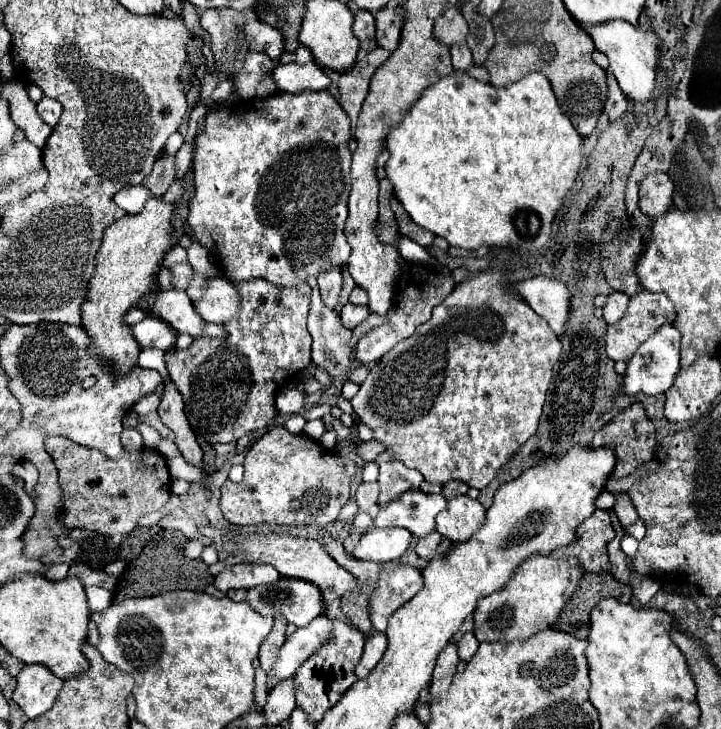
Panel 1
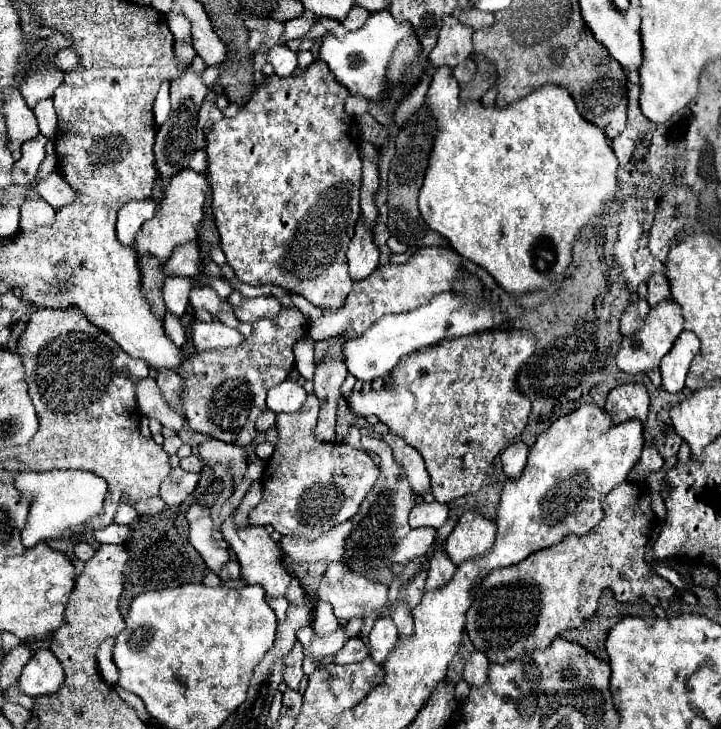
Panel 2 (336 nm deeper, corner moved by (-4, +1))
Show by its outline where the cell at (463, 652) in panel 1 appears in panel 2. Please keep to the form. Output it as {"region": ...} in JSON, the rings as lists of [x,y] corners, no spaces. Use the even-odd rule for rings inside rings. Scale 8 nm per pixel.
{"region":[[[475,652],[467,664],[465,664],[465,670],[463,670],[463,678],[469,686],[473,688],[481,688],[485,682],[487,682],[487,670],[489,670],[489,660],[485,654],[481,652]]]}

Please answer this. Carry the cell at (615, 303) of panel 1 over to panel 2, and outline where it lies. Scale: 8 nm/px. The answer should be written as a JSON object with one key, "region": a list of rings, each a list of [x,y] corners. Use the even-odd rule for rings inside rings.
{"region":[[[639,300],[639,302],[631,304],[631,306],[625,310],[625,314],[621,316],[621,332],[623,332],[625,336],[631,336],[633,332],[637,332],[637,330],[643,326],[649,310],[651,310],[651,308],[649,308],[647,300]]]}

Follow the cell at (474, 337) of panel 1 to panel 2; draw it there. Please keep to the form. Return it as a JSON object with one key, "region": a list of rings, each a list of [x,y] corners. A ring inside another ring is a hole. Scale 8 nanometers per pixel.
{"region":[[[487,330],[463,338],[445,338],[433,348],[401,358],[391,372],[395,384],[393,388],[385,386],[381,392],[351,392],[347,396],[347,404],[357,416],[379,416],[379,420],[385,422],[391,432],[403,436],[413,448],[417,448],[431,476],[431,492],[435,500],[447,504],[465,494],[473,494],[483,484],[487,484],[487,470],[495,456],[509,442],[521,436],[531,412],[531,402],[515,390],[515,376],[521,364],[525,364],[525,360],[533,354],[533,348],[533,334],[519,330]]]}

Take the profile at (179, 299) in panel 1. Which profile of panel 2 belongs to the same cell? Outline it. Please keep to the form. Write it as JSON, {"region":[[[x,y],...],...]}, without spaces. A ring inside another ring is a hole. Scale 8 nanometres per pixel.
{"region":[[[195,320],[193,322],[193,332],[191,332],[195,348],[201,350],[213,350],[213,348],[229,348],[229,346],[239,346],[245,338],[235,330],[225,326],[219,320],[213,320],[209,324]]]}

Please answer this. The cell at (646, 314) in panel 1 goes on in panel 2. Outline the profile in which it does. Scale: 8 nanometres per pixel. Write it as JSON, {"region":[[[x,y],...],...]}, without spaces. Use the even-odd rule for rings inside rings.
{"region":[[[673,300],[657,304],[655,308],[651,308],[649,316],[645,318],[643,328],[623,340],[621,350],[617,354],[617,366],[627,374],[639,374],[639,372],[647,374],[651,370],[657,370],[661,358],[673,348],[673,344],[681,332],[683,332],[683,316],[681,316],[679,304]]]}

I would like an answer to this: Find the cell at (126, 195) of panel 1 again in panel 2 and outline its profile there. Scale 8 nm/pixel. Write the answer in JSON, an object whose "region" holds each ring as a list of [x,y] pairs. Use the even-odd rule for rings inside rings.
{"region":[[[151,198],[127,202],[117,216],[117,240],[125,246],[133,246],[135,234],[141,230],[143,222],[155,216],[155,208],[157,208],[157,202]]]}

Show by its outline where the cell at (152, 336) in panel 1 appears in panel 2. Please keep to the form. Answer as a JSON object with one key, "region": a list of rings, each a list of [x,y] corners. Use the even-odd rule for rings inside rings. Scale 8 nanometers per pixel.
{"region":[[[167,276],[165,280],[165,286],[163,286],[165,306],[169,312],[173,312],[179,318],[187,312],[191,286],[193,286],[193,280],[187,276]]]}

